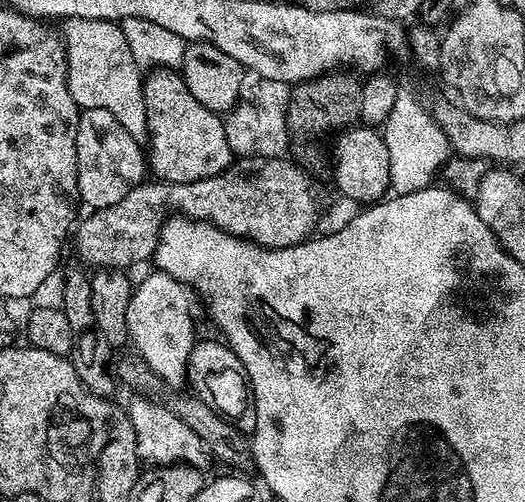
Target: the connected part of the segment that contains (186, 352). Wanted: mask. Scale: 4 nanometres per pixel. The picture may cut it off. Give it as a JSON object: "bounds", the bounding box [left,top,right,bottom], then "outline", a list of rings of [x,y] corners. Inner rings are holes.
{"bounds":[128,269,197,388],"outline":[[[158,269],[134,284],[128,305],[128,333],[130,342],[139,350],[138,358],[157,375],[168,388],[184,386],[187,380],[187,362],[197,342],[195,319],[191,316],[188,288]]]}

